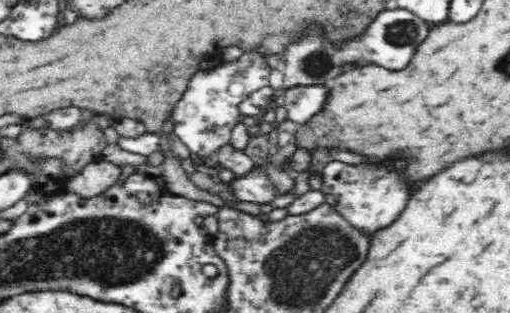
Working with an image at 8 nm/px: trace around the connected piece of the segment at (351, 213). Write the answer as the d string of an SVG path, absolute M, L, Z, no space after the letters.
M333 160L325 166L322 179L320 191L325 195L325 203L330 204L363 234L373 234L381 228L387 228L401 214L401 208L405 208L409 200L409 188L401 184L401 176L397 176L397 172L373 172L373 168L351 166Z

